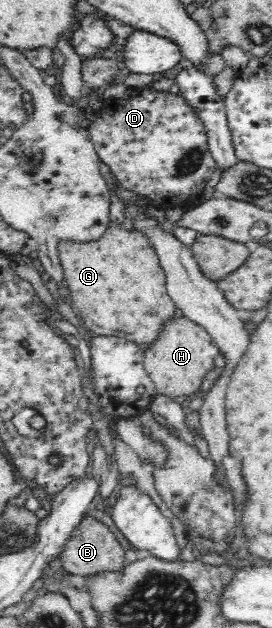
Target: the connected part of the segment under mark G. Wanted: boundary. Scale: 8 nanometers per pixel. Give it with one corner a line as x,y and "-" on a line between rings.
111,217
108,221
107,229
104,230
104,233
95,240
92,241
75,241
71,239
63,239
57,243
57,258
60,262
61,268
64,272
64,279
67,282
71,299
73,299
75,307
81,311
82,321
84,322
84,327
89,327
91,331
95,331
99,336
106,337
119,337
125,339
126,341
131,341
135,344
151,344
159,334
159,329
161,329
161,323
163,323
163,319
167,319
167,317
173,317
176,309
176,305
173,303
171,296
168,294
166,290
166,276
163,272
163,268
161,268
159,256
157,255
157,251
155,246
153,246
153,240
149,236
149,232
145,230
145,228
139,228
137,223
134,223
134,227
129,227
129,229
125,229
123,227
123,220
119,219
119,217

